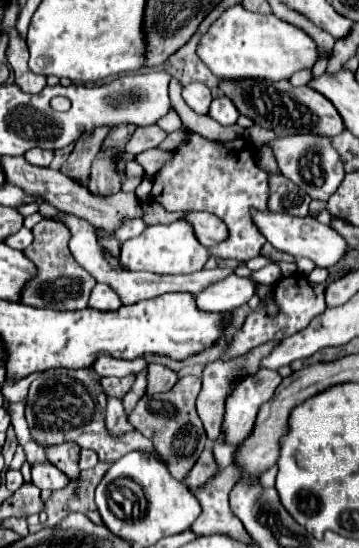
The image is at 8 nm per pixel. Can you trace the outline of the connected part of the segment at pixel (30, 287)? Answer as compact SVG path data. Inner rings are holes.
M42 219L38 225L34 225L32 235L34 235L32 245L26 247L26 251L22 253L36 265L36 275L22 287L20 303L32 307L62 309L62 311L76 311L88 307L88 295L96 285L96 279L74 261L68 249L68 241L70 241L68 227L56 221Z

